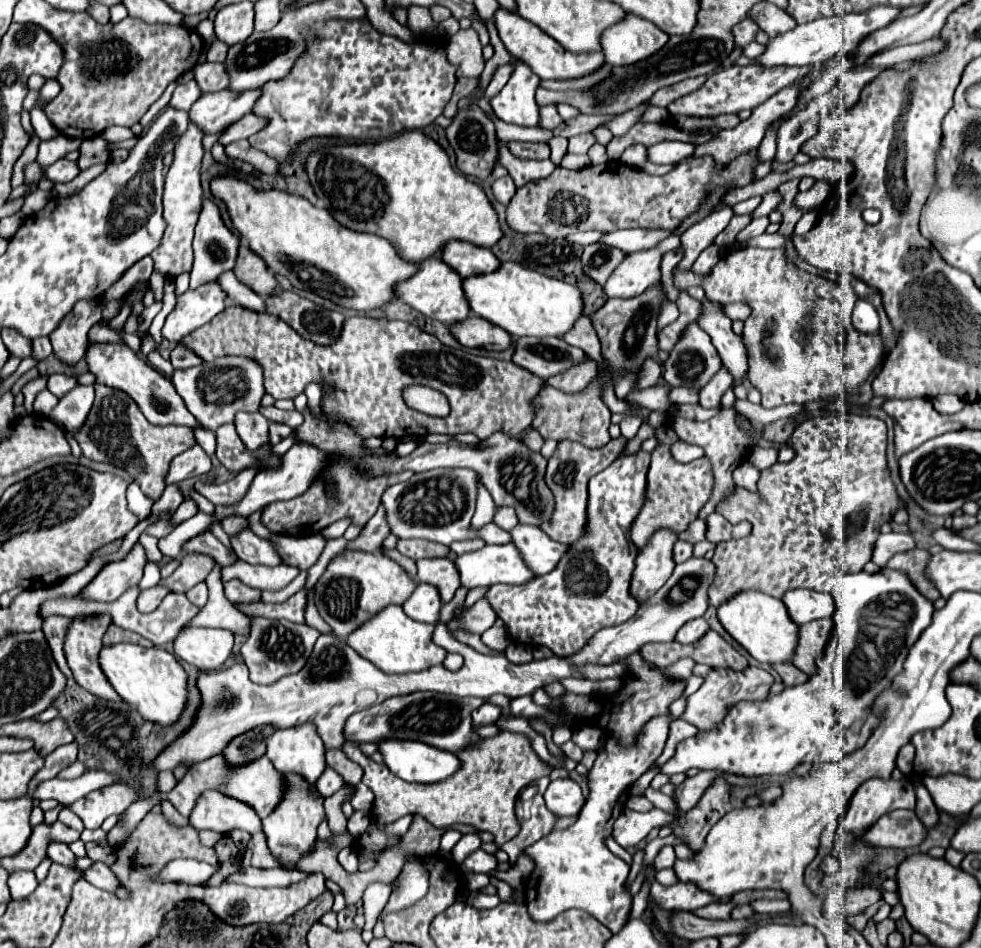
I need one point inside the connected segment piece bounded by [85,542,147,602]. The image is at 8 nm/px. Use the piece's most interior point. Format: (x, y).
(117, 577)

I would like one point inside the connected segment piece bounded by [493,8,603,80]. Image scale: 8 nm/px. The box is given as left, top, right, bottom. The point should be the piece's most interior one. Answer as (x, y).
(523, 41)

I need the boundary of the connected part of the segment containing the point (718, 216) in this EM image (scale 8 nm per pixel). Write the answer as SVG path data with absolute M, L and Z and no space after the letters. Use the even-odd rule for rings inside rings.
M721 208L715 210L711 216L707 216L705 220L697 222L695 226L691 226L683 236L681 236L681 248L683 248L683 258L679 260L679 264L675 266L677 270L689 270L693 266L693 262L697 260L697 256L713 244L715 236L727 228L729 220L733 216L731 208Z

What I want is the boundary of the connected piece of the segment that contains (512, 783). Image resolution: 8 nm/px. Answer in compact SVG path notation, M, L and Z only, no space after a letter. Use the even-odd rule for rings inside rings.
M499 732L493 738L479 740L475 746L467 746L455 752L455 756L461 762L461 768L457 770L457 774L451 774L449 778L435 784L411 784L397 778L395 774L389 772L385 764L377 764L371 758L367 758L353 742L345 742L343 752L363 768L365 772L363 782L373 792L377 792L377 798L371 808L369 828L355 840L355 848L367 850L367 854L379 854L391 846L397 846L401 838L385 834L383 828L385 824L391 824L407 814L425 816L427 822L441 828L457 822L471 824L477 830L493 832L495 844L503 846L505 842L515 838L521 830L519 820L515 816L517 794L521 792L521 788L543 776L549 776L553 770L553 766L545 764L535 754L535 750L531 748L531 740L515 732Z

